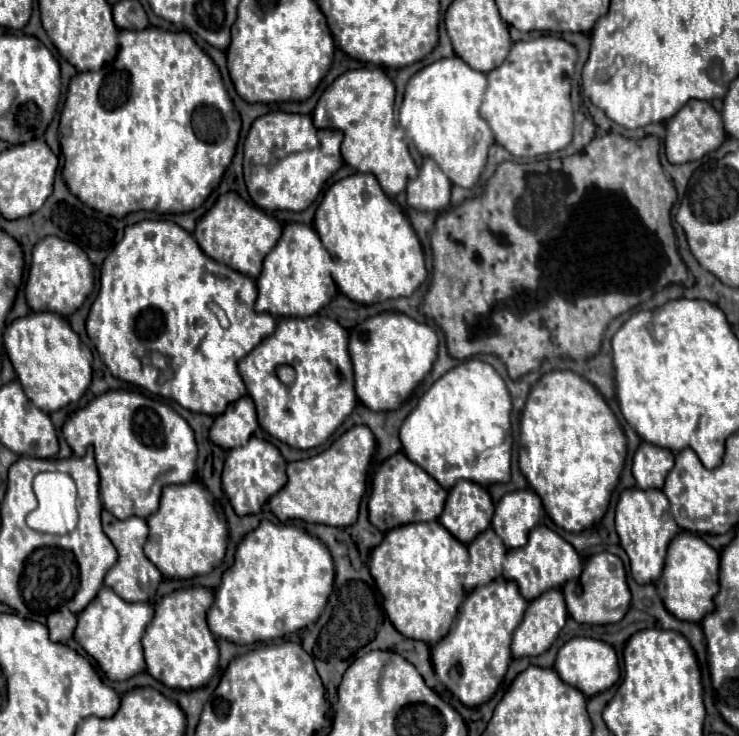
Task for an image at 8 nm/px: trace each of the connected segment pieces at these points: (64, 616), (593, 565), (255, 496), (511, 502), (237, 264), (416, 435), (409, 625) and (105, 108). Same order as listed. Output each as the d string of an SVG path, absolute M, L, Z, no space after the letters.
M69 610L65 612L53 612L47 618L47 628L49 628L49 638L53 642L67 642L77 626L77 616Z
M609 552L591 556L585 562L579 582L567 582L561 588L561 592L565 596L571 618L579 624L615 624L625 616L631 604L631 592L627 588L623 562L615 554L609 554Z
M251 438L245 446L233 448L227 452L225 466L223 466L223 490L237 512L237 516L247 516L247 514L259 514L263 504L279 492L287 484L287 474L285 474L285 458L281 452L267 440L263 438Z
M533 490L505 494L495 508L491 526L507 548L521 548L529 532L539 524L541 508L541 498Z
M229 192L221 196L217 204L199 220L193 236L209 258L249 278L257 278L261 272L263 258L273 250L273 246L281 238L281 232L283 226L273 216L269 216L267 212L253 204L247 204L235 192Z
M465 360L441 376L405 418L399 436L405 456L409 456L413 464L425 468L425 472L429 472L429 476L433 476L445 490L453 488L457 480L473 480L487 488L491 484L505 484L511 478L511 396L495 368L481 360Z
M415 522L407 526L393 528L385 534L385 540L373 548L371 560L369 560L369 570L371 576L377 584L377 590L383 596L383 608L391 620L391 624L407 638L411 640L423 640L425 644L433 646L441 636L447 636L455 616L457 608L461 606L461 600L465 598L463 590L463 578L467 572L467 546L461 544L457 538L453 538L441 522Z
M145 28L141 32L137 30L121 30L118 35L119 54L113 64L105 66L103 70L79 72L71 78L67 100L61 112L59 122L59 142L63 152L63 180L67 182L67 188L89 208L99 210L101 214L113 216L113 218L125 218L129 212L157 212L157 214L185 214L195 208L199 208L209 194L219 186L221 176L225 168L231 164L231 158L235 154L235 144L239 140L241 130L241 118L231 104L227 90L223 86L221 74L213 60L195 44L195 40L187 32L167 32L161 28Z

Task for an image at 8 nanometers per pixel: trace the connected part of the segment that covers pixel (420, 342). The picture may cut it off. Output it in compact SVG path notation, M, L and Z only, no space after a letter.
M385 312L367 318L351 330L349 354L355 368L355 392L375 412L397 410L425 378L437 358L437 334L431 326L419 324L399 312Z

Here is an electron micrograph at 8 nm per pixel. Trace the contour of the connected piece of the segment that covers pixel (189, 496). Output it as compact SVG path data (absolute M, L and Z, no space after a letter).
M199 482L165 486L159 510L147 518L149 538L145 554L165 578L187 580L221 566L227 552L227 524L219 520L207 496L207 488Z

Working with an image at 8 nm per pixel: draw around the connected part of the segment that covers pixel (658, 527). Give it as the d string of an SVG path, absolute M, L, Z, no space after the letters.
M623 490L615 510L615 526L621 538L621 546L631 562L631 576L637 584L653 584L663 572L667 546L679 532L673 514L667 512L667 496L661 490Z

